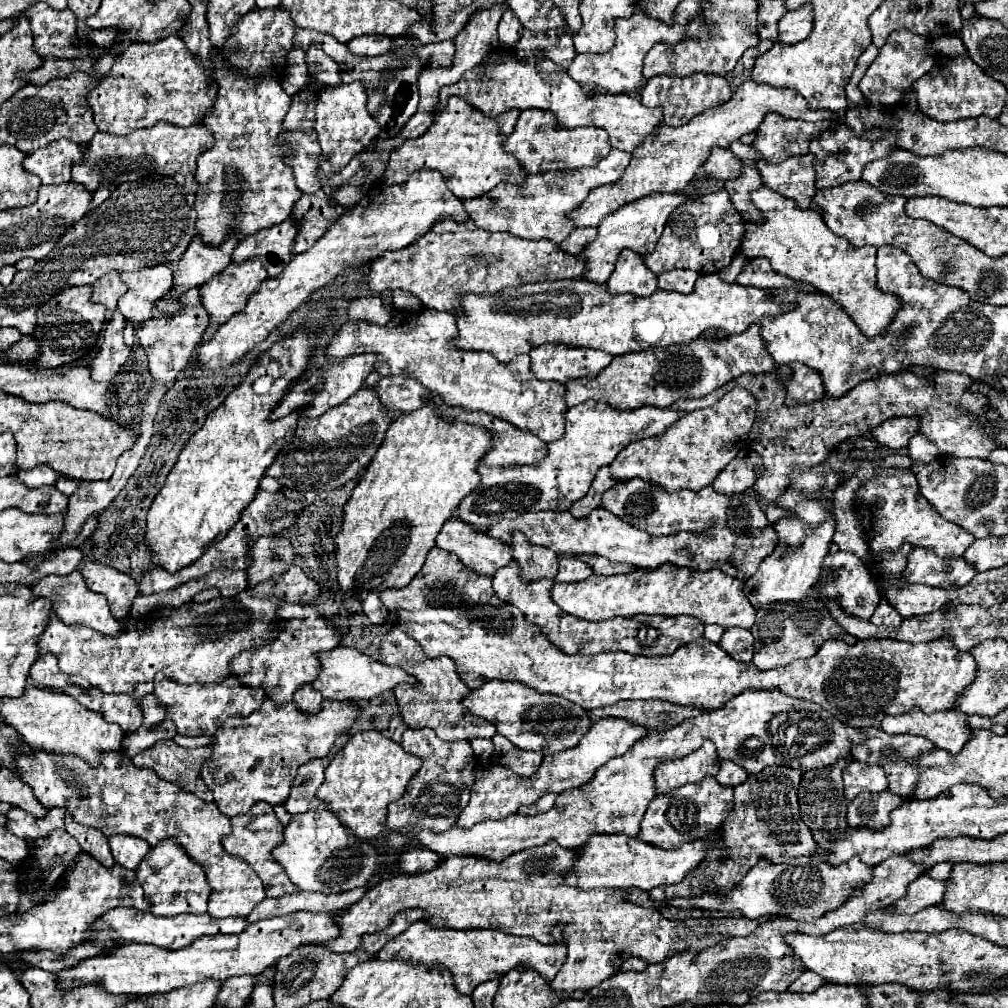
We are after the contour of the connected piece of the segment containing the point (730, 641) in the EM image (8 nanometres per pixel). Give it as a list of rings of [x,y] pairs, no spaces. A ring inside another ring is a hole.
[[[734,627],[734,629],[728,629],[722,635],[720,647],[732,659],[738,659],[742,663],[750,663],[752,661],[752,655],[754,655],[754,637],[752,637],[752,633],[748,629]]]

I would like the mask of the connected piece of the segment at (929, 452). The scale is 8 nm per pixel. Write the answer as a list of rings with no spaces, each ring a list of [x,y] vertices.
[[[918,433],[918,435],[914,435],[914,437],[910,439],[908,455],[910,455],[912,459],[930,463],[930,461],[934,461],[934,459],[940,455],[940,451],[938,451],[938,447],[934,447],[934,443],[930,443],[924,435]]]

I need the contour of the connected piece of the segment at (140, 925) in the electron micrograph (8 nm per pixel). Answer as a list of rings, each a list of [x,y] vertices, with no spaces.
[[[110,909],[106,915],[102,915],[92,929],[114,929],[116,939],[120,943],[150,943],[164,949],[180,949],[190,945],[194,939],[204,935],[218,935],[218,933],[242,933],[246,927],[246,919],[242,917],[226,917],[226,919],[214,919],[208,913],[202,915],[176,915],[176,917],[156,917],[150,911],[136,911],[136,909]]]

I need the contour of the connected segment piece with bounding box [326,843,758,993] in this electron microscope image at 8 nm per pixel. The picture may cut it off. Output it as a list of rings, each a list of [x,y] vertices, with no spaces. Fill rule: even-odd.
[[[546,843],[544,847],[536,849],[524,849],[510,857],[506,857],[502,863],[490,863],[488,859],[478,857],[448,857],[440,867],[422,873],[422,875],[396,875],[390,879],[380,881],[374,885],[362,901],[354,903],[345,912],[336,918],[335,923],[340,928],[340,935],[326,945],[335,953],[352,952],[360,945],[362,936],[370,933],[378,933],[386,929],[394,915],[404,909],[422,909],[424,921],[432,927],[450,927],[450,929],[498,929],[508,935],[520,935],[520,937],[534,937],[538,943],[554,943],[552,927],[564,925],[564,943],[568,949],[566,961],[562,963],[560,973],[554,981],[550,981],[552,989],[556,993],[570,993],[570,991],[588,991],[602,983],[604,979],[610,979],[614,973],[620,971],[622,963],[612,963],[612,957],[627,959],[630,956],[640,957],[648,963],[660,963],[668,959],[674,953],[694,949],[702,951],[704,947],[712,947],[714,943],[720,943],[728,937],[746,937],[750,931],[758,927],[756,921],[750,919],[686,919],[686,921],[668,921],[654,909],[644,909],[640,905],[634,905],[630,901],[624,901],[622,893],[618,891],[582,891],[578,887],[568,887],[564,881],[564,873],[574,865],[574,851],[558,847],[556,843]]]

